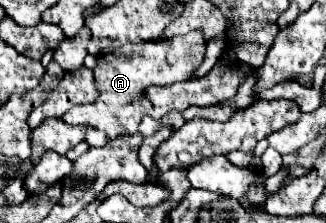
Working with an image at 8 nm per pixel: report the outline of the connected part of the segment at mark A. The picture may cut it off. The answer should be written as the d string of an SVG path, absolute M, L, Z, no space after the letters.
M193 30L185 36L175 36L169 40L155 40L155 42L141 42L141 44L125 44L117 52L109 56L99 56L95 66L95 84L99 90L99 98L87 106L75 106L65 112L63 120L71 124L87 124L87 142L89 146L105 146L109 140L115 140L123 134L141 134L143 144L139 146L139 160L147 168L159 176L159 168L153 162L153 156L163 140L167 140L185 118L179 110L169 112L167 116L155 120L149 112L153 112L153 104L145 98L145 90L153 84L175 84L189 80L195 70L201 66L205 58L207 42L201 30Z

